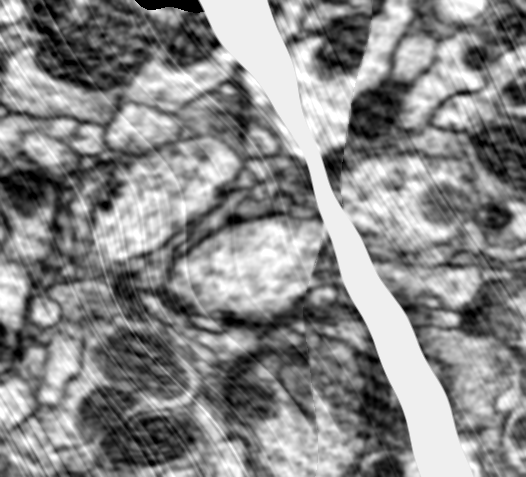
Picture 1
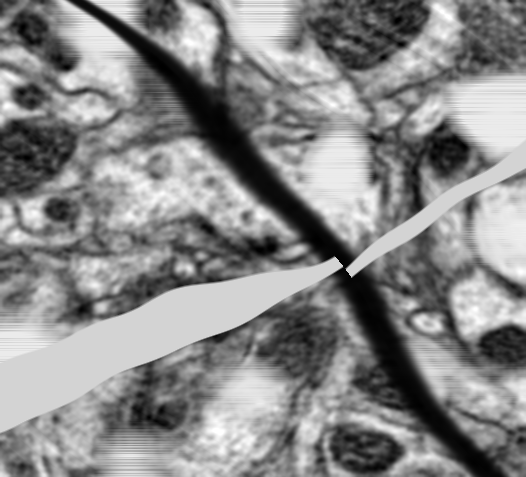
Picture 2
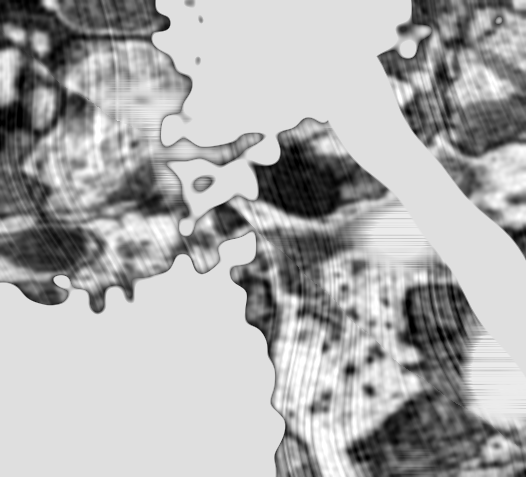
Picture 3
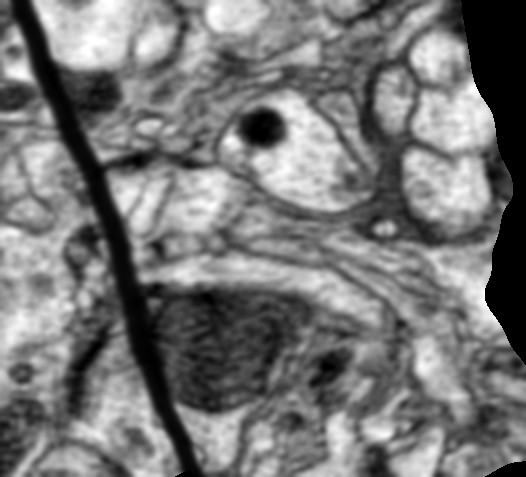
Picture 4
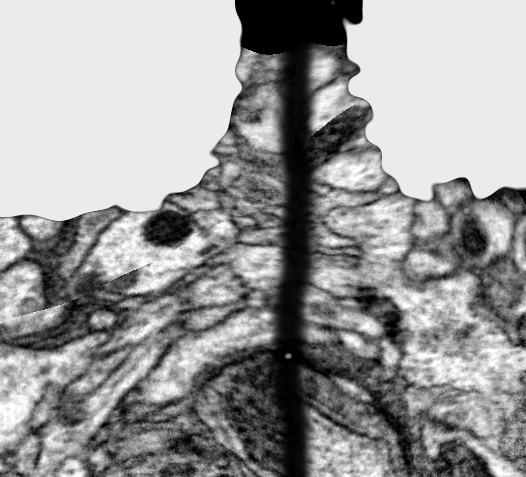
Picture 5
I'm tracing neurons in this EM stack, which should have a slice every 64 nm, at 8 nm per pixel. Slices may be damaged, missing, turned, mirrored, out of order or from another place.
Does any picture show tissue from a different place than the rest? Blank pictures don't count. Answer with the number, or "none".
3

